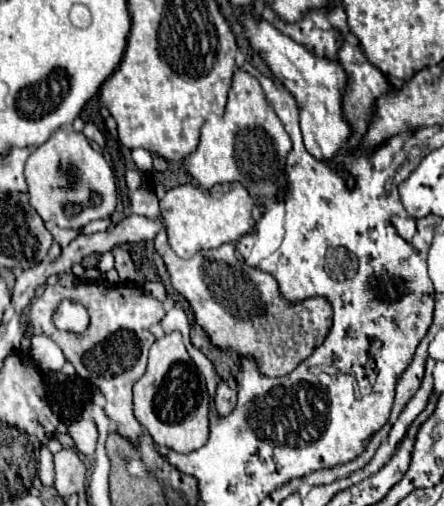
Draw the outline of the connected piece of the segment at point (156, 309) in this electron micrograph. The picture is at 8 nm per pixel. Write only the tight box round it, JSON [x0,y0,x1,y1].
[29,281,163,443]

